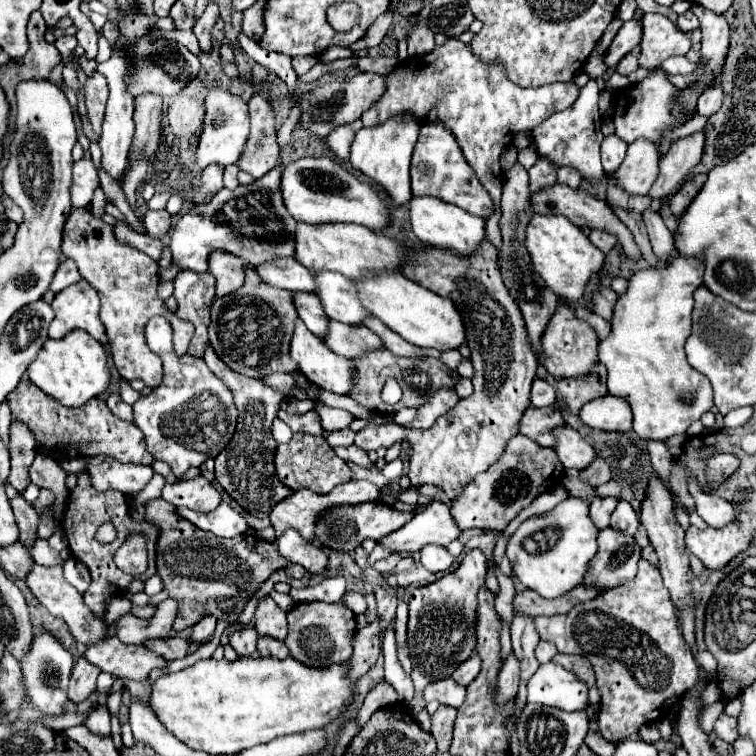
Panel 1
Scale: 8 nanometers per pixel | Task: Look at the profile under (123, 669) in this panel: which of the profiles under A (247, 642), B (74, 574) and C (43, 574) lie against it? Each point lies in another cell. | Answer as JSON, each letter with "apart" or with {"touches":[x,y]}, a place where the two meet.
{"A":"apart","B":"apart","C":{"touches":[96,640]}}

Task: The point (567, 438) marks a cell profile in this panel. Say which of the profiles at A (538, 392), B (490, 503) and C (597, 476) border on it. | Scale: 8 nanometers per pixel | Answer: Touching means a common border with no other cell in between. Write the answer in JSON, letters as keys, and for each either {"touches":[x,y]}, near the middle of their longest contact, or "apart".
{"A":"apart","B":{"touches":[558,458]},"C":{"touches":[588,464]}}

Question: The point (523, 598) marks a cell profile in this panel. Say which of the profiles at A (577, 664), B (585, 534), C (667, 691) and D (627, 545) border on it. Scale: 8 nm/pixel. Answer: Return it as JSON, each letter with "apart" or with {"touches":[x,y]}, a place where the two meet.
{"A":"apart","B":{"touches":[551,597]},"C":{"touches":[570,610]},"D":{"touches":[590,587]}}

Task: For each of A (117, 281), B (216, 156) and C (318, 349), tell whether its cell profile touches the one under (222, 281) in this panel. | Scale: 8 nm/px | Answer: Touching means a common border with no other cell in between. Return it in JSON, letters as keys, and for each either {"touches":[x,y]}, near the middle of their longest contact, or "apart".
{"A":"apart","B":"apart","C":"apart"}

